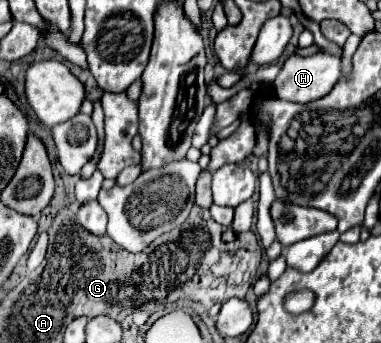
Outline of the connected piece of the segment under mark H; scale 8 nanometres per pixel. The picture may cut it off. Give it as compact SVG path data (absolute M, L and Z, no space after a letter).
M316 52L312 56L292 54L278 78L274 80L276 98L290 102L314 102L326 96L340 80L340 58L328 52Z

